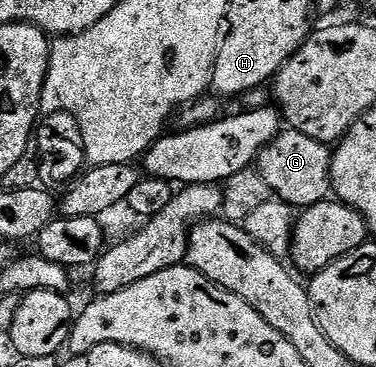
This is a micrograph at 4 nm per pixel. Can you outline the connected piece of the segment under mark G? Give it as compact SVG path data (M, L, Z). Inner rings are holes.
M285 128L270 146L261 150L255 166L276 197L294 208L304 208L330 197L332 163L333 150L326 143L311 140L311 136L303 136L303 132L298 130Z

